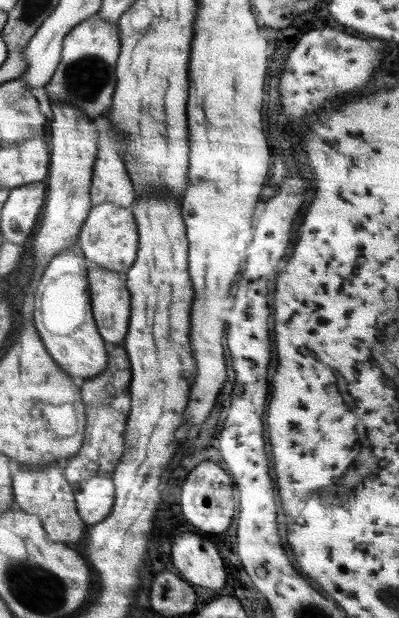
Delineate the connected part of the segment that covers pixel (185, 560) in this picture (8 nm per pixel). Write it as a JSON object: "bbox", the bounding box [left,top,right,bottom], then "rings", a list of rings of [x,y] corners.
{"bbox":[173,533,225,591],"rings":[[[183,533],[173,541],[175,571],[183,580],[219,591],[225,585],[225,567],[213,543],[195,535]]]}

